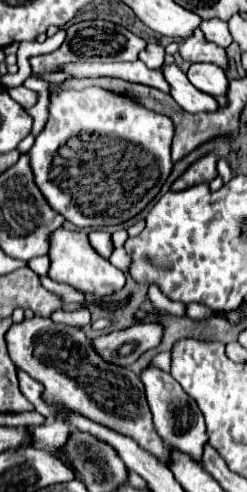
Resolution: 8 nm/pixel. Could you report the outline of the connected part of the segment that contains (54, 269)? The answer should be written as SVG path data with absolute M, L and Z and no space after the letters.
M58 229L50 235L50 271L48 277L52 277L52 281L58 283L68 283L76 289L80 289L82 293L92 293L96 297L106 297L106 295L114 295L124 287L126 275L116 269L108 259L100 257L88 243L88 235L86 231L66 231L66 229Z

